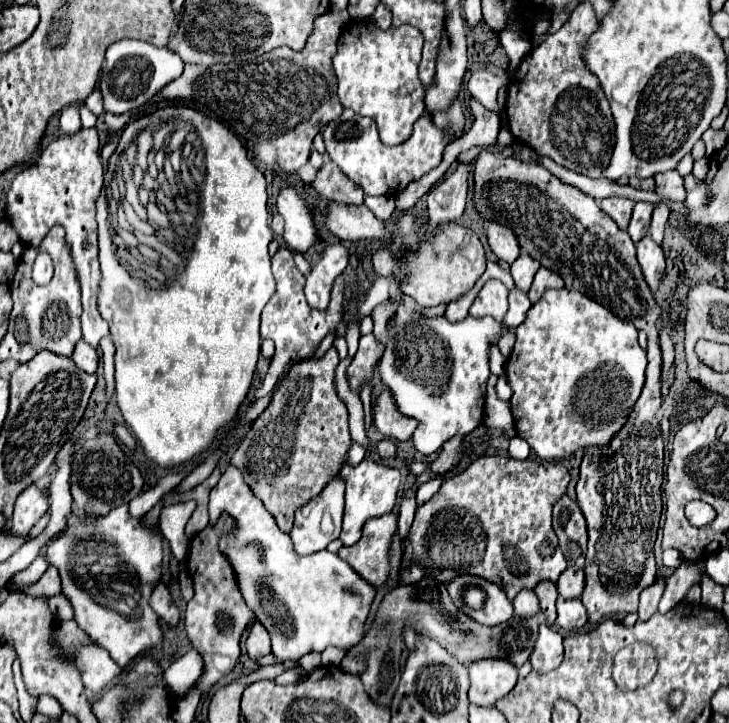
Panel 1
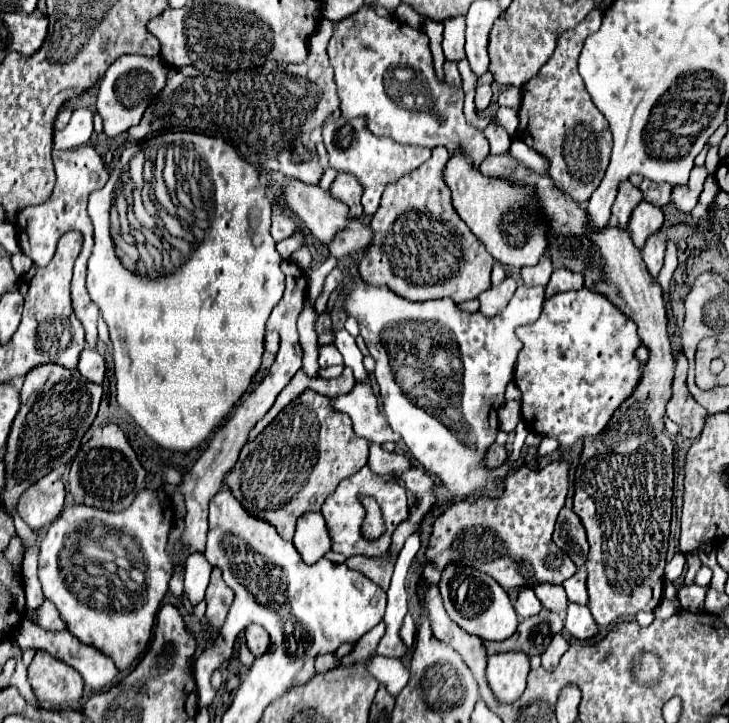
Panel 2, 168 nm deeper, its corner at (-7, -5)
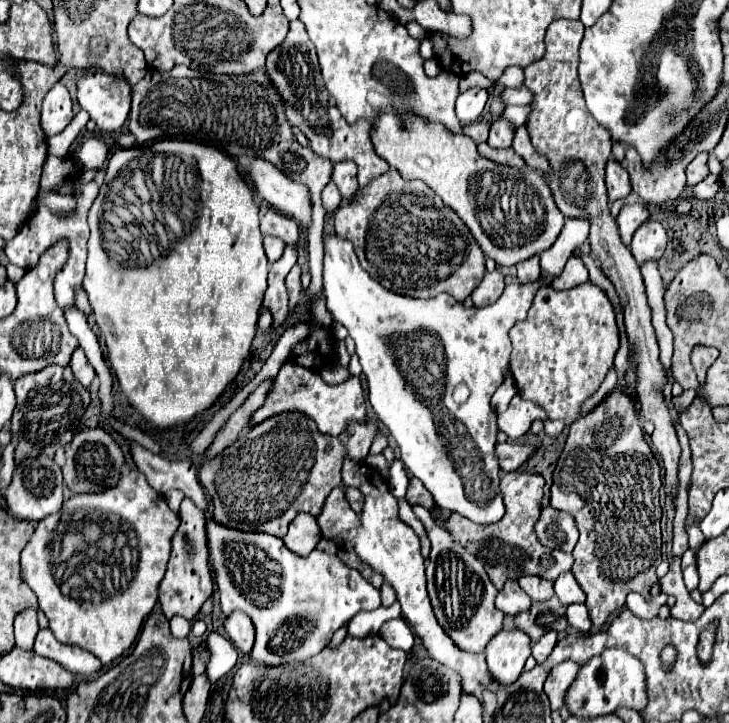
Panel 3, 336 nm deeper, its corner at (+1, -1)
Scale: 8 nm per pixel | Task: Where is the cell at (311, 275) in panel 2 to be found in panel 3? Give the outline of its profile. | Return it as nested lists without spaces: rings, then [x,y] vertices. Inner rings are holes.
[[[333,181],[323,189],[323,203],[325,203],[327,215],[331,215],[331,211],[341,205],[341,193],[339,193],[339,189],[335,187]]]

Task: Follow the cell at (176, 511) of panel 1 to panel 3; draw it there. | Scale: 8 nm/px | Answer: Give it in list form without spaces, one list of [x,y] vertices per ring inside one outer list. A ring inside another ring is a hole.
[[[173,617],[171,619],[171,633],[175,637],[189,637],[191,633],[191,623],[187,619],[181,619],[181,617]]]

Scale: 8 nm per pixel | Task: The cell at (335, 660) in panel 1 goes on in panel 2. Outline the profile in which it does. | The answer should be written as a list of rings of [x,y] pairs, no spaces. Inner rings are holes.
[[[381,621],[377,627],[373,627],[369,633],[365,633],[365,635],[353,645],[353,651],[351,651],[351,653],[347,653],[345,657],[341,657],[339,665],[357,665],[357,663],[365,661],[365,659],[377,649],[383,633],[385,633],[385,623]]]

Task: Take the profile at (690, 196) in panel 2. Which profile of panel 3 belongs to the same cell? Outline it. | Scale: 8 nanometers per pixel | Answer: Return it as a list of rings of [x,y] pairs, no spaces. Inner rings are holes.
[[[699,153],[697,159],[693,159],[693,163],[687,167],[687,179],[689,179],[689,187],[701,183],[707,175],[709,175],[709,165],[707,165],[709,155],[707,153]]]

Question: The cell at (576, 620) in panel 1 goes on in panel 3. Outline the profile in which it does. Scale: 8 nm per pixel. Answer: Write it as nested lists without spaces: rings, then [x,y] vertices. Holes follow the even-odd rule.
[[[569,605],[567,607],[567,619],[569,619],[569,625],[579,629],[581,633],[589,633],[591,629],[591,619],[589,619],[589,613],[587,613],[587,607],[585,605]]]

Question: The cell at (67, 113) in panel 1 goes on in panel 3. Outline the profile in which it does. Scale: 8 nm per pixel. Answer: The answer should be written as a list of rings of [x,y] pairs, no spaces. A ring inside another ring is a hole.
[[[57,83],[43,99],[41,127],[47,137],[53,137],[59,131],[63,131],[71,119],[73,119],[71,95],[63,83]]]

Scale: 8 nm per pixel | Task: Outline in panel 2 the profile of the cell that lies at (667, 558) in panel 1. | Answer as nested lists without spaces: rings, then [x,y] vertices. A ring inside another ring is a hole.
[[[675,553],[675,557],[665,567],[665,579],[677,581],[683,575],[683,569],[685,569],[685,553]]]

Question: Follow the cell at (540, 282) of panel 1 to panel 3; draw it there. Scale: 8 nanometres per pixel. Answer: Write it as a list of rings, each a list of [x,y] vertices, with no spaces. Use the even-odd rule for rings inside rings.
[[[571,257],[565,265],[565,271],[561,273],[561,277],[557,277],[557,281],[553,281],[551,285],[555,289],[571,289],[571,287],[577,287],[581,283],[589,281],[589,271],[587,267],[581,263],[581,259],[577,257]]]

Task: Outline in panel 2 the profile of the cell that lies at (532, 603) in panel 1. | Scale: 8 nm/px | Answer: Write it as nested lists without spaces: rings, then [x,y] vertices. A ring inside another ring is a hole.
[[[523,589],[515,601],[515,611],[517,611],[519,619],[527,619],[527,617],[533,617],[541,611],[541,603],[531,589]]]

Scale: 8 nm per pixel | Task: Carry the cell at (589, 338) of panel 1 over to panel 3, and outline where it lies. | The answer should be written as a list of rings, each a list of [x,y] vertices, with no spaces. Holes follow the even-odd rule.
[[[591,281],[577,285],[567,291],[557,291],[553,287],[541,287],[535,293],[533,305],[523,321],[519,321],[509,331],[513,353],[511,353],[511,373],[517,381],[519,395],[527,401],[535,401],[543,407],[549,419],[565,419],[567,425],[579,417],[579,409],[587,397],[591,397],[603,383],[607,371],[613,367],[615,353],[619,351],[619,329],[615,321],[615,309],[603,289]]]

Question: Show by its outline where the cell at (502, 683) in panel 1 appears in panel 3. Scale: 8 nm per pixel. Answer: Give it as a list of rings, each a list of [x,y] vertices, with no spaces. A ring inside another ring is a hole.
[[[501,629],[485,649],[489,671],[501,683],[517,681],[529,655],[531,639],[521,629]]]

